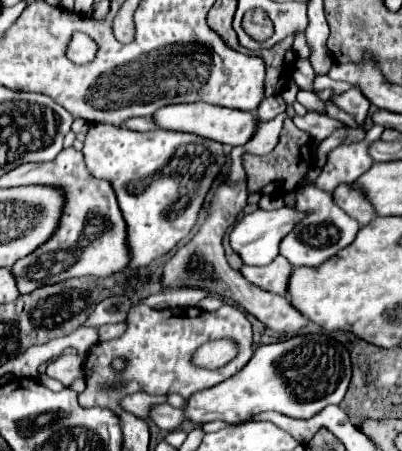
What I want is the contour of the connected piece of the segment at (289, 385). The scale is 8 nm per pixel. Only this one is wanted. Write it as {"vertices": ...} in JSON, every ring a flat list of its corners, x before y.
{"vertices":[[296,335,282,343,260,345,252,355,250,363,238,375,222,381,220,385,194,393,192,397,188,397,182,411,184,411,184,419,196,425,204,425,208,421,226,421,236,425,248,421,252,415,258,415,262,411,278,411,294,419,310,419,316,413,320,413,324,407,338,405,344,399,350,377,352,377,350,355,342,343,334,341,328,335]]}

